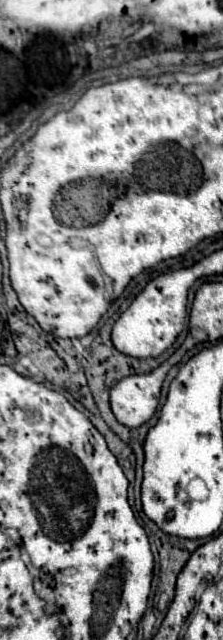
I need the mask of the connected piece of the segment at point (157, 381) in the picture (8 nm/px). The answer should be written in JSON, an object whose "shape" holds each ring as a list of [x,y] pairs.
{"shape":[[[187,335],[185,343],[183,343],[163,365],[159,365],[157,369],[153,369],[151,373],[145,373],[145,375],[129,375],[129,377],[121,379],[121,381],[111,389],[109,403],[111,403],[111,409],[113,409],[113,413],[115,413],[115,417],[117,417],[117,421],[119,421],[121,425],[125,425],[125,427],[139,427],[139,425],[147,423],[147,421],[153,417],[153,413],[155,413],[155,409],[157,409],[157,405],[159,405],[159,395],[161,395],[161,385],[163,385],[165,375],[169,373],[169,369],[171,369],[173,365],[177,365],[177,363],[183,359],[183,355],[185,355],[193,345],[195,345],[195,339],[193,339],[191,335]]]}

